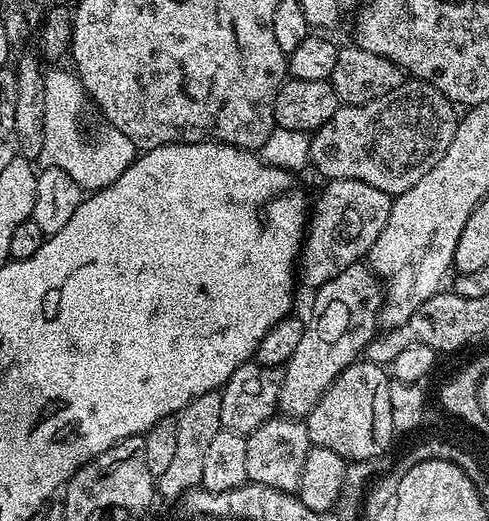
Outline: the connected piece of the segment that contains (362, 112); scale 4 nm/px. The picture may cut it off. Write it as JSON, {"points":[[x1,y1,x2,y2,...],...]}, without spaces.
{"points":[[410,78,368,103,341,105,336,114,311,135,309,161,324,176,323,179,356,179,374,189,384,190,393,198,416,186,447,153,458,129,460,116,456,112,456,106,443,92,426,80]]}

